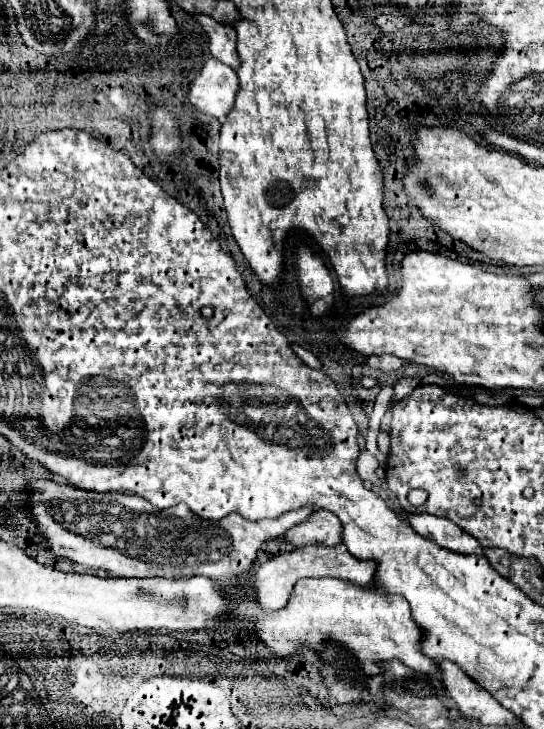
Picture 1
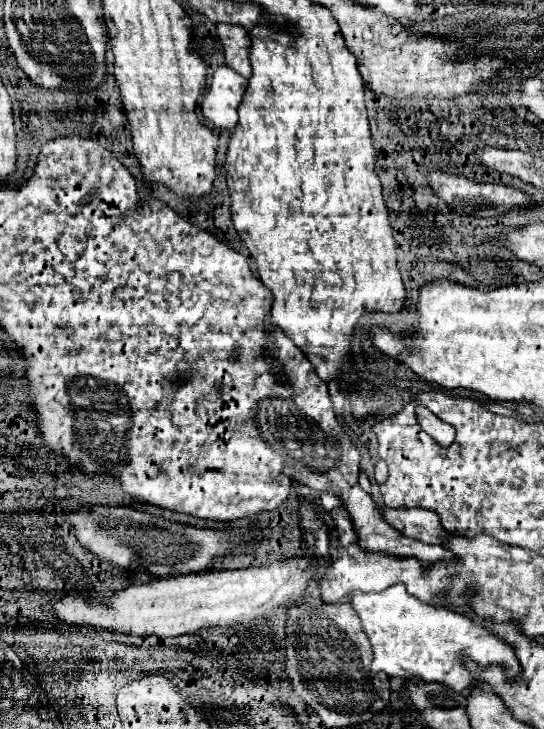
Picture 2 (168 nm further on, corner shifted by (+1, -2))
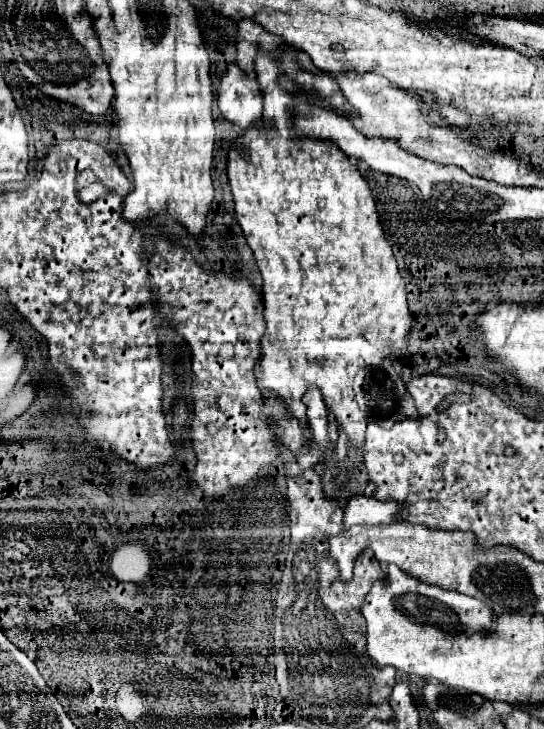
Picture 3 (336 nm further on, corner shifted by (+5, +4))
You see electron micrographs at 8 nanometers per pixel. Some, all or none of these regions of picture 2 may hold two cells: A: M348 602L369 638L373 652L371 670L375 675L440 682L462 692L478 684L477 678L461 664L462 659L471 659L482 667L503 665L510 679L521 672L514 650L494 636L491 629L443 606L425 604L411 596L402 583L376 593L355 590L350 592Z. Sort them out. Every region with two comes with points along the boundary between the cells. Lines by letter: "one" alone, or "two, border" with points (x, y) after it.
A: one

